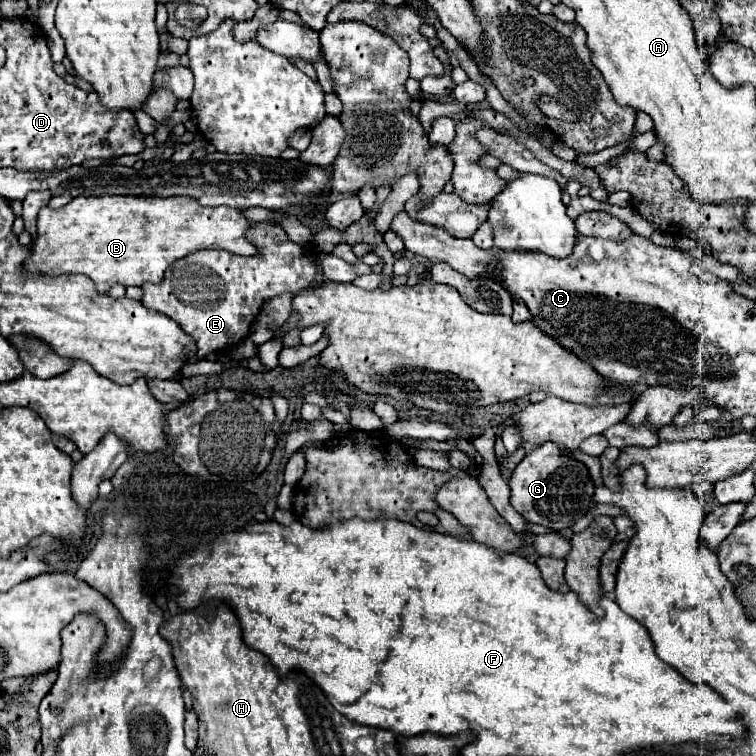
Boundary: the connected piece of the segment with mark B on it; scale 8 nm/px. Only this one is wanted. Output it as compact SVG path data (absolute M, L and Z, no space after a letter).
M100 195L100 197L74 197L66 207L62 209L48 209L42 207L40 215L38 215L38 237L32 243L32 257L26 261L26 267L30 273L46 273L46 275L62 275L62 273L82 273L88 275L94 283L98 293L108 293L108 289L114 283L122 283L124 287L128 285L142 285L146 281L150 283L160 283L162 275L166 271L166 267L170 267L174 261L198 251L198 249L224 249L230 253L238 253L238 255L256 255L260 249L254 247L254 243L250 243L246 239L246 231L252 227L252 221L248 221L248 217L242 213L242 209L232 209L232 207L202 207L198 201L194 199L186 199L186 197L156 197L156 195Z

